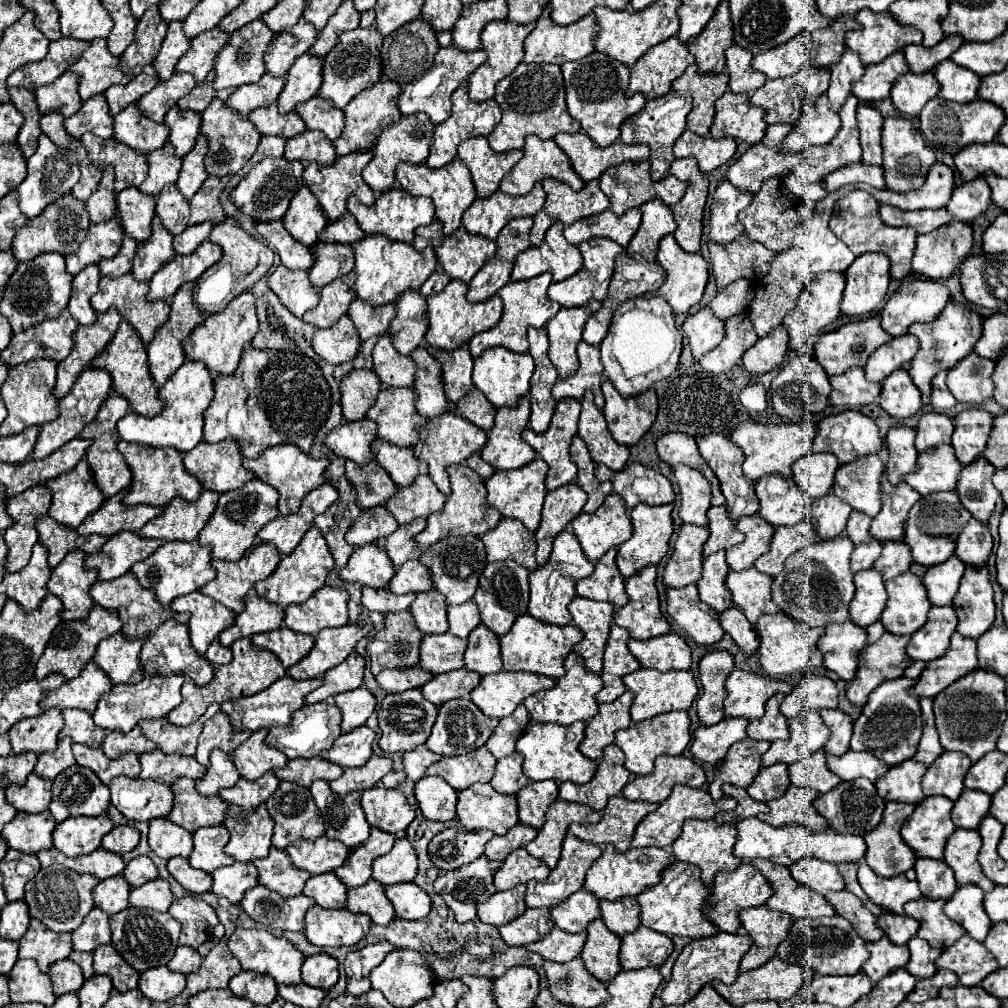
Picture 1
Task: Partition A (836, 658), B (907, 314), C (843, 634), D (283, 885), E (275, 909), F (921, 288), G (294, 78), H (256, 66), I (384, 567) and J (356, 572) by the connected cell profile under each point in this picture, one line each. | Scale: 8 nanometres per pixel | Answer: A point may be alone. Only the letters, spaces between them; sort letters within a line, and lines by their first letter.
A C
B F
D
E
G
H
I J

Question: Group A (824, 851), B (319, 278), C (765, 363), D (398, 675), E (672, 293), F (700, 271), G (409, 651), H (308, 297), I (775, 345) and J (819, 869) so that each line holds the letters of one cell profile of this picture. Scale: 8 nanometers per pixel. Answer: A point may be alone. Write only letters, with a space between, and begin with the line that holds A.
A
B
C I
D
E F
G
H
J

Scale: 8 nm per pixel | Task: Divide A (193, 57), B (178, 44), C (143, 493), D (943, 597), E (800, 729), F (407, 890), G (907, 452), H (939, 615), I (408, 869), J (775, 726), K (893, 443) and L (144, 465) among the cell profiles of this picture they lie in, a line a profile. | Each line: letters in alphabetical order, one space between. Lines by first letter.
A
B
C L
D
E
F
G K
H
I
J

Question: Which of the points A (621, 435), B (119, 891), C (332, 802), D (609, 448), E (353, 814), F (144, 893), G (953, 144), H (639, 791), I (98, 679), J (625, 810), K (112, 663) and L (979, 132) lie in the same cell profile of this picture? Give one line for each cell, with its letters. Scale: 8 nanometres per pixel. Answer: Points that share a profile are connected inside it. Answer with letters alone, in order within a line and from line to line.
A
B
C E
D
F
G L
H
I
J
K

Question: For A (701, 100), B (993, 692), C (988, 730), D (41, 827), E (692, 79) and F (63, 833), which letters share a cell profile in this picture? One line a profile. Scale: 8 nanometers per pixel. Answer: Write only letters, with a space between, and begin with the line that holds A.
A E
B C
D
F

